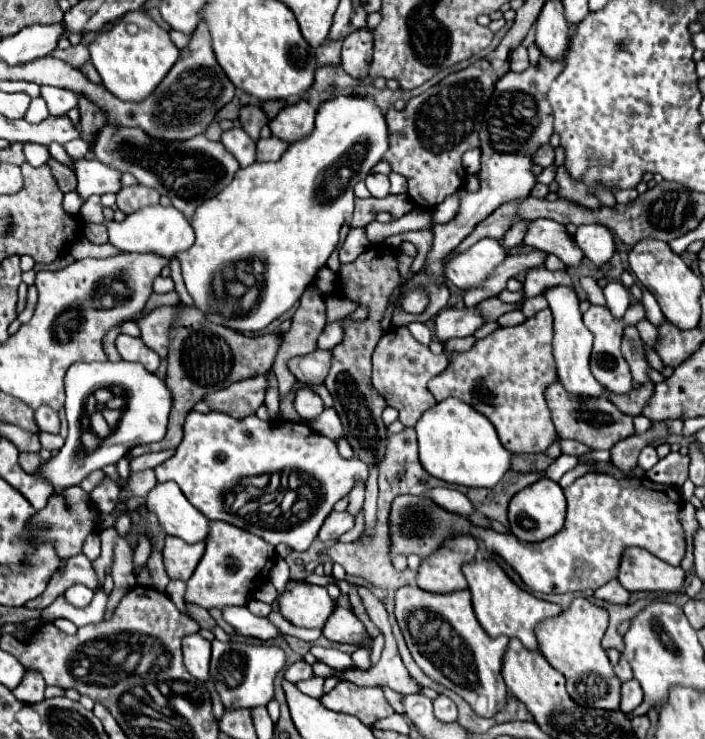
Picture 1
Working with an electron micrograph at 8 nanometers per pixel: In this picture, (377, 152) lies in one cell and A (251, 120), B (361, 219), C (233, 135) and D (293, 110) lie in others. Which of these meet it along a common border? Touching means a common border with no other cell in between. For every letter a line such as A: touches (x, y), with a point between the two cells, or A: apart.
A: apart
B: touches (353, 210)
C: touches (248, 165)
D: touches (310, 133)

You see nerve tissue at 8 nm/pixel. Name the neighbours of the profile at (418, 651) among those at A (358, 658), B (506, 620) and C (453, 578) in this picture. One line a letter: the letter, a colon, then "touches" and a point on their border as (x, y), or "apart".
A: apart
B: touches (480, 623)
C: touches (436, 593)

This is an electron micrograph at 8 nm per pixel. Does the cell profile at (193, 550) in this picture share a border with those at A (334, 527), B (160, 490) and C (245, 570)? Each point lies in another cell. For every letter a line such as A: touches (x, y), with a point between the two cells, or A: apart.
A: apart
B: touches (184, 539)
C: touches (198, 563)

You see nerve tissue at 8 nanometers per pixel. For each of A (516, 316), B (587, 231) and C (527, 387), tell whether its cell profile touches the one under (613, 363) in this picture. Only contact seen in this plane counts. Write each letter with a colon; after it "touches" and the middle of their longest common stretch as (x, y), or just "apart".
A: apart
B: apart
C: apart

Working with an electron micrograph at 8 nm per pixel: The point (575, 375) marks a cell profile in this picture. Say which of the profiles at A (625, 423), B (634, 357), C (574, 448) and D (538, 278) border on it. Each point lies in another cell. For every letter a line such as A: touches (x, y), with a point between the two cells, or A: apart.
A: touches (576, 395)
B: apart
C: apart
D: touches (556, 285)

